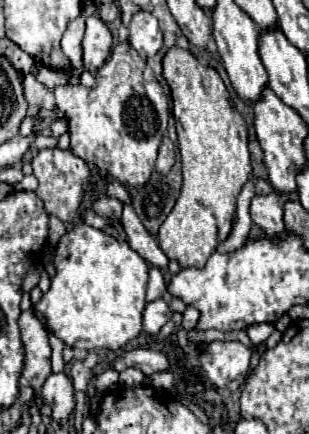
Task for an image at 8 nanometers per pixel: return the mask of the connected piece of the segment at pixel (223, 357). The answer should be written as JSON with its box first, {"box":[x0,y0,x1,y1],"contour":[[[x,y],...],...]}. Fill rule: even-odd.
{"box":[199,340,251,392],"contour":[[[215,340],[201,348],[199,362],[209,382],[219,390],[235,392],[247,378],[251,350],[235,340]]]}

